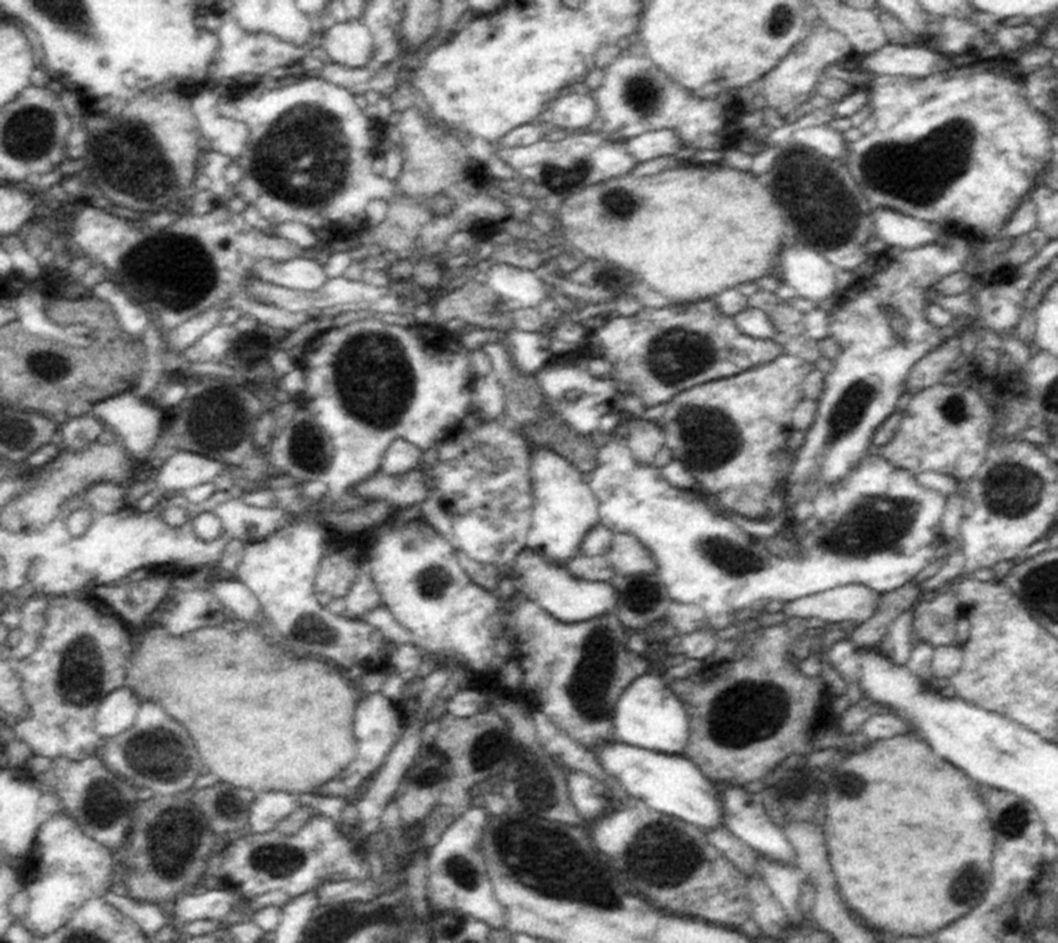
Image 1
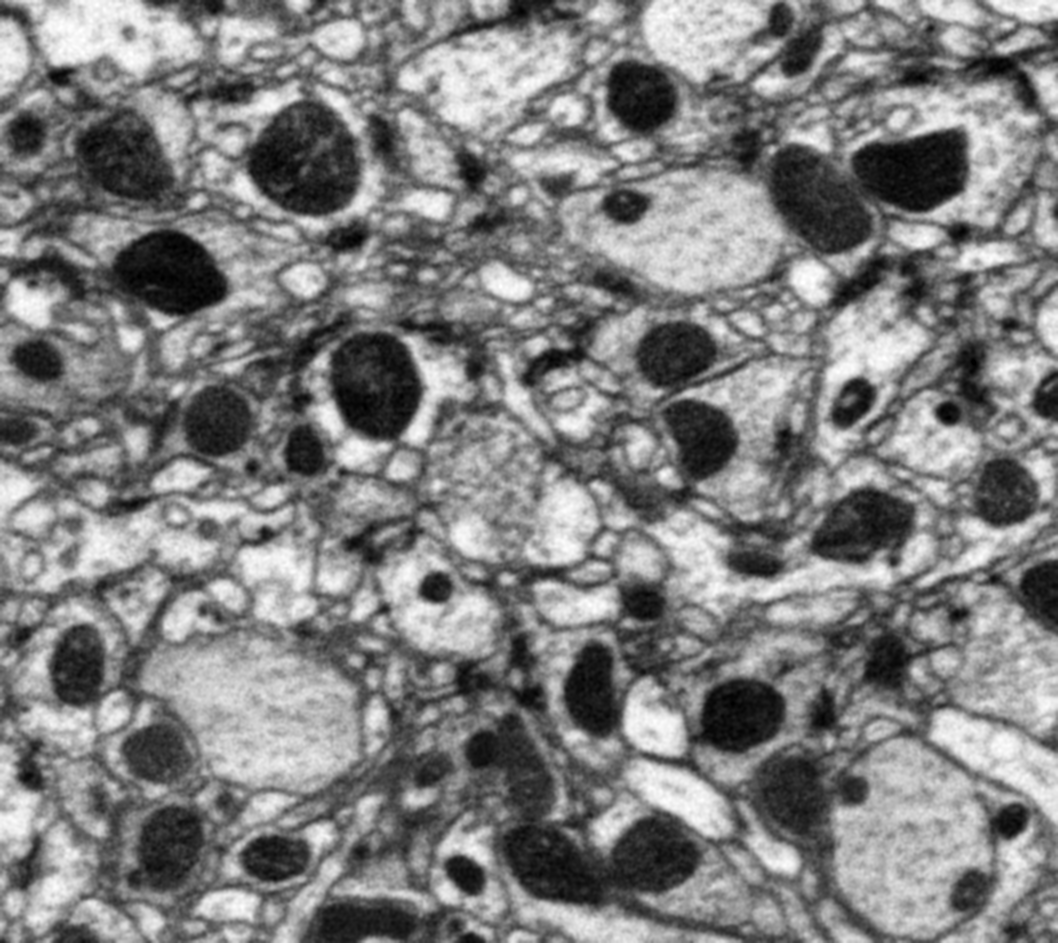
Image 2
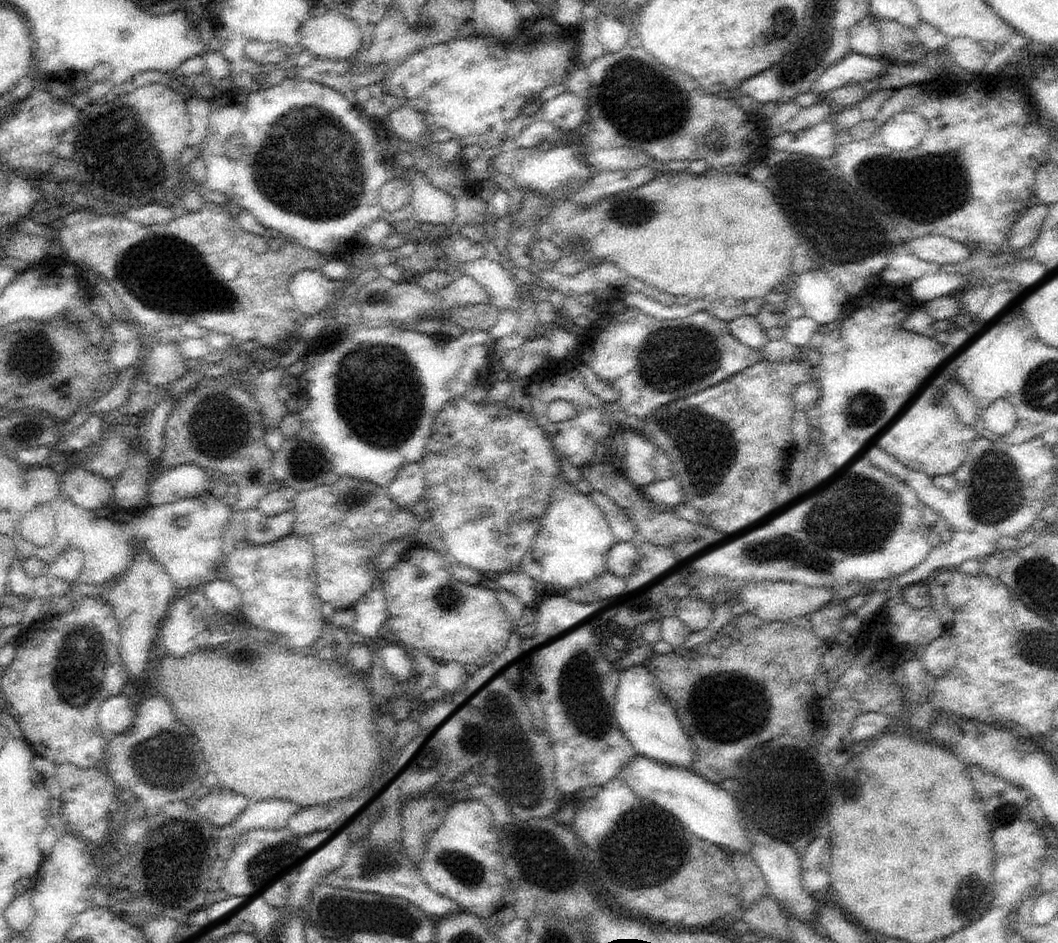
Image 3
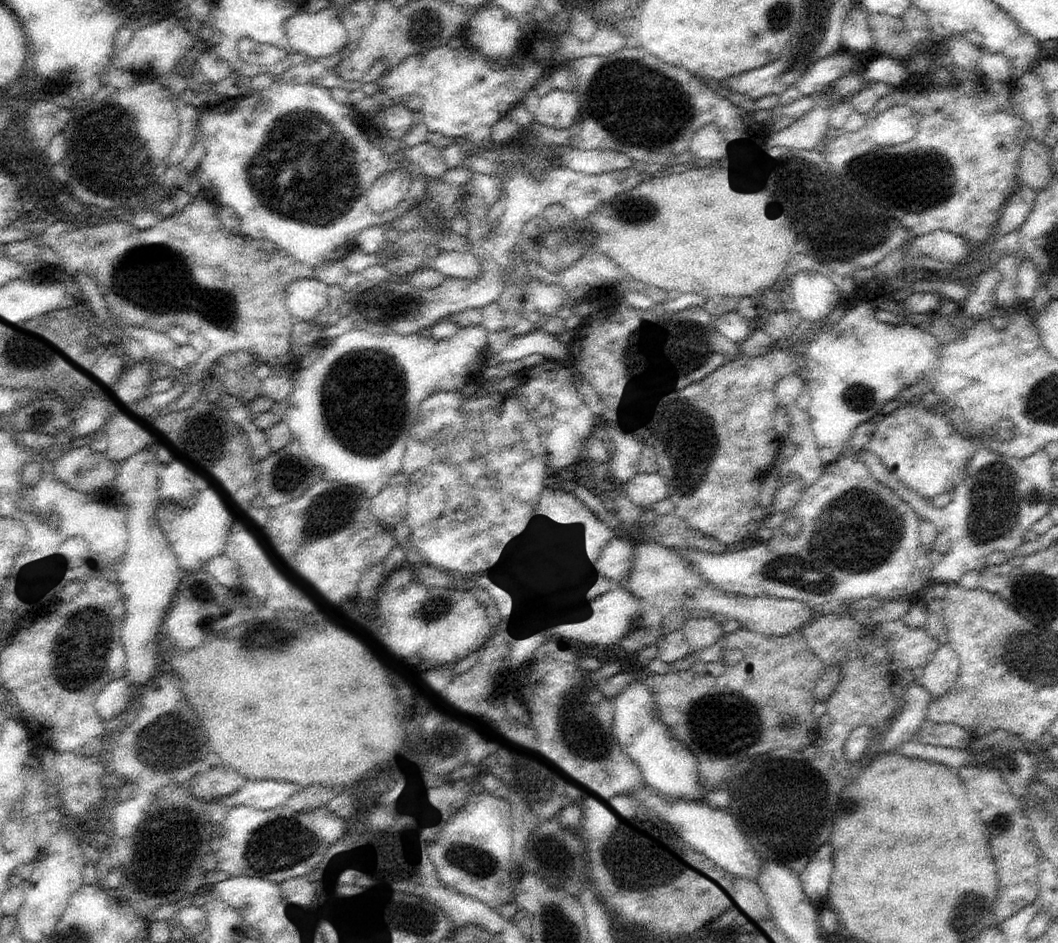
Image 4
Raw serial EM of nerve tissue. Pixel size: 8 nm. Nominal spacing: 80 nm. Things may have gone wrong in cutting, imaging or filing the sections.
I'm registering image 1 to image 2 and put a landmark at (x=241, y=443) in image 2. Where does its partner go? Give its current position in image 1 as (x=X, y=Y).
(x=241, y=443)

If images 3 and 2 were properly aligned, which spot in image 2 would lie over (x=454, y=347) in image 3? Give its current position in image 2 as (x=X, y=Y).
(x=449, y=340)

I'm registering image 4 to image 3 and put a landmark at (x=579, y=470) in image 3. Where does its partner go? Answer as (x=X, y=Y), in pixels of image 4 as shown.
(x=567, y=467)

